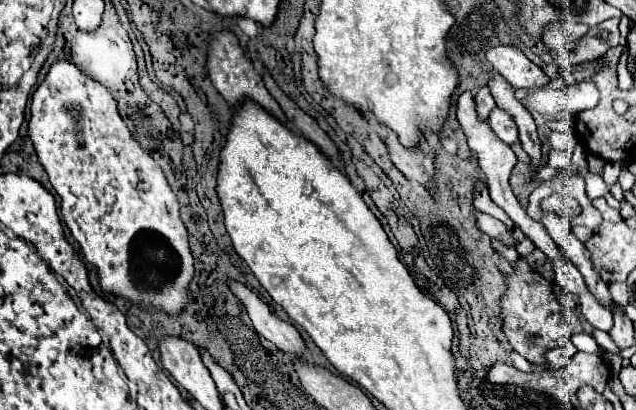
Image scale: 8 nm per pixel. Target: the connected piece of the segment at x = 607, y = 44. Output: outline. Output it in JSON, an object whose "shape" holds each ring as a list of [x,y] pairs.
{"shape":[[[609,18],[599,26],[593,26],[587,30],[587,34],[577,40],[575,52],[571,54],[571,62],[585,62],[593,60],[597,56],[603,56],[609,48],[619,44],[619,34],[617,34],[617,20]]]}

